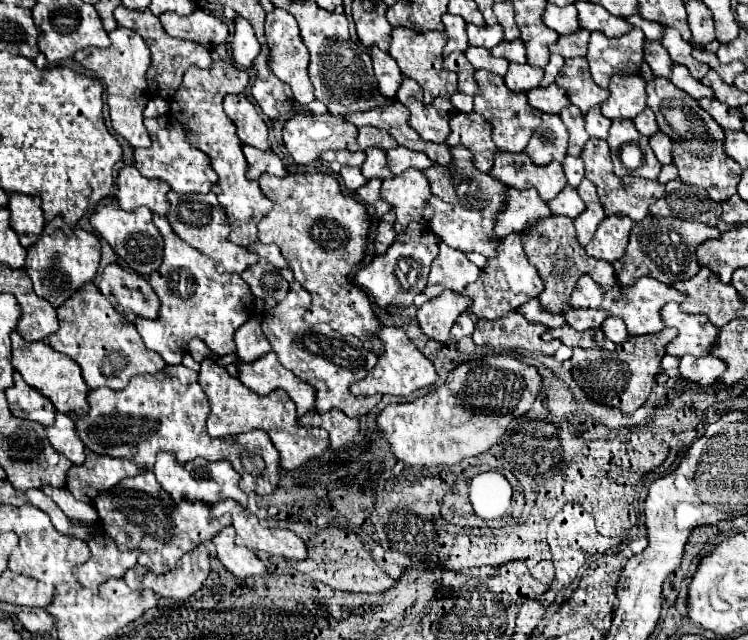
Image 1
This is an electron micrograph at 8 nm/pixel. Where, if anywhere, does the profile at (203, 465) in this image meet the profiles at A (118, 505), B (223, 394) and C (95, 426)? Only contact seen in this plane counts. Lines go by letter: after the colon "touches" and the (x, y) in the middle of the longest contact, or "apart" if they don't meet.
A: touches (171, 496)
B: apart
C: touches (203, 459)

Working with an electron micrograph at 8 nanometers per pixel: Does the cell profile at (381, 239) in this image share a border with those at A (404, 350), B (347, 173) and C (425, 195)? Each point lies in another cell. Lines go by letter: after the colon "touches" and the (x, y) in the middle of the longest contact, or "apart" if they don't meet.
A: apart
B: apart
C: touches (394, 221)

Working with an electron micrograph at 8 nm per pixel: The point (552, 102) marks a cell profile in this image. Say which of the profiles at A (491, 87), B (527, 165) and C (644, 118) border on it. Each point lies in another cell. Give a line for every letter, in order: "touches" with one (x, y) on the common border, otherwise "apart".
A: touches (531, 105)
B: apart
C: apart

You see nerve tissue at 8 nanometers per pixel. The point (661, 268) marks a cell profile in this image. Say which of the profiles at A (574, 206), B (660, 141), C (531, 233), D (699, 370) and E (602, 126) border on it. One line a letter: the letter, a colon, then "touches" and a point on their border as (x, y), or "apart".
A: apart
B: apart
C: touches (614, 272)
D: apart
E: apart

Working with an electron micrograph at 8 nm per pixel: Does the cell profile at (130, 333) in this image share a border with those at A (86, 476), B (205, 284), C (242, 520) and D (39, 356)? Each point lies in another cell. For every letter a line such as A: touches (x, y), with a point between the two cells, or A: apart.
A: apart
B: touches (147, 346)
C: apart
D: touches (72, 360)

